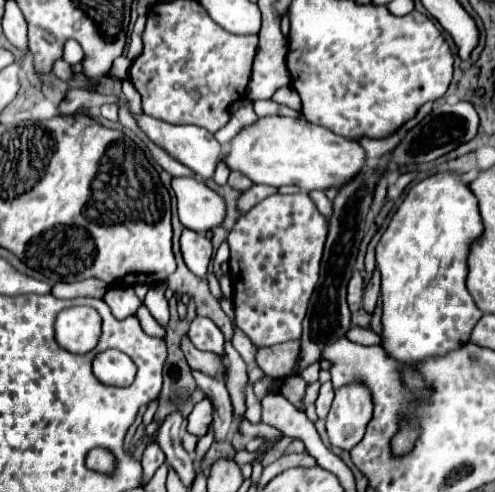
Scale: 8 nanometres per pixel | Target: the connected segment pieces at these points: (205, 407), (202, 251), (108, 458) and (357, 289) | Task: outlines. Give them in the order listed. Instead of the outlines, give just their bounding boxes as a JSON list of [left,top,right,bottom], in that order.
[[187,398,213,436],[179,228,213,276],[87,450,115,472],[347,274,363,312]]

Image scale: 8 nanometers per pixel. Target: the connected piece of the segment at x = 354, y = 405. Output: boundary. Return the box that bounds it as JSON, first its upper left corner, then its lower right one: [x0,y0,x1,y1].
[327,382,373,450]

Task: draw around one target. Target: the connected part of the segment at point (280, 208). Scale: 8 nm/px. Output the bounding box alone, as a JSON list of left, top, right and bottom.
[227,194,327,346]

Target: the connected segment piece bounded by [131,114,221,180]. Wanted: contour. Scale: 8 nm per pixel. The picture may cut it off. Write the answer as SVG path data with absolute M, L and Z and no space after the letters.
M131 114L131 116L137 120L137 126L149 140L153 140L157 146L167 150L175 160L191 168L201 180L207 180L213 176L217 158L221 154L221 144L213 138L213 134L209 134L207 130L201 130L199 126L173 126L169 122L155 120L153 116L147 116L147 114Z

